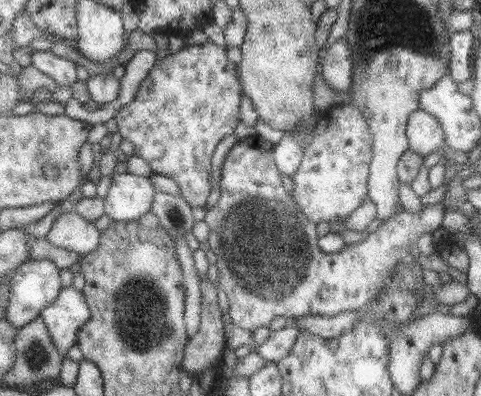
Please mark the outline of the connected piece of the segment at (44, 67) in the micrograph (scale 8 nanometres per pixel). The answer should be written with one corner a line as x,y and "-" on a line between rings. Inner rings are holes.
51,50
36,51
32,64
51,76
59,86
74,86
78,82
78,63
52,53

